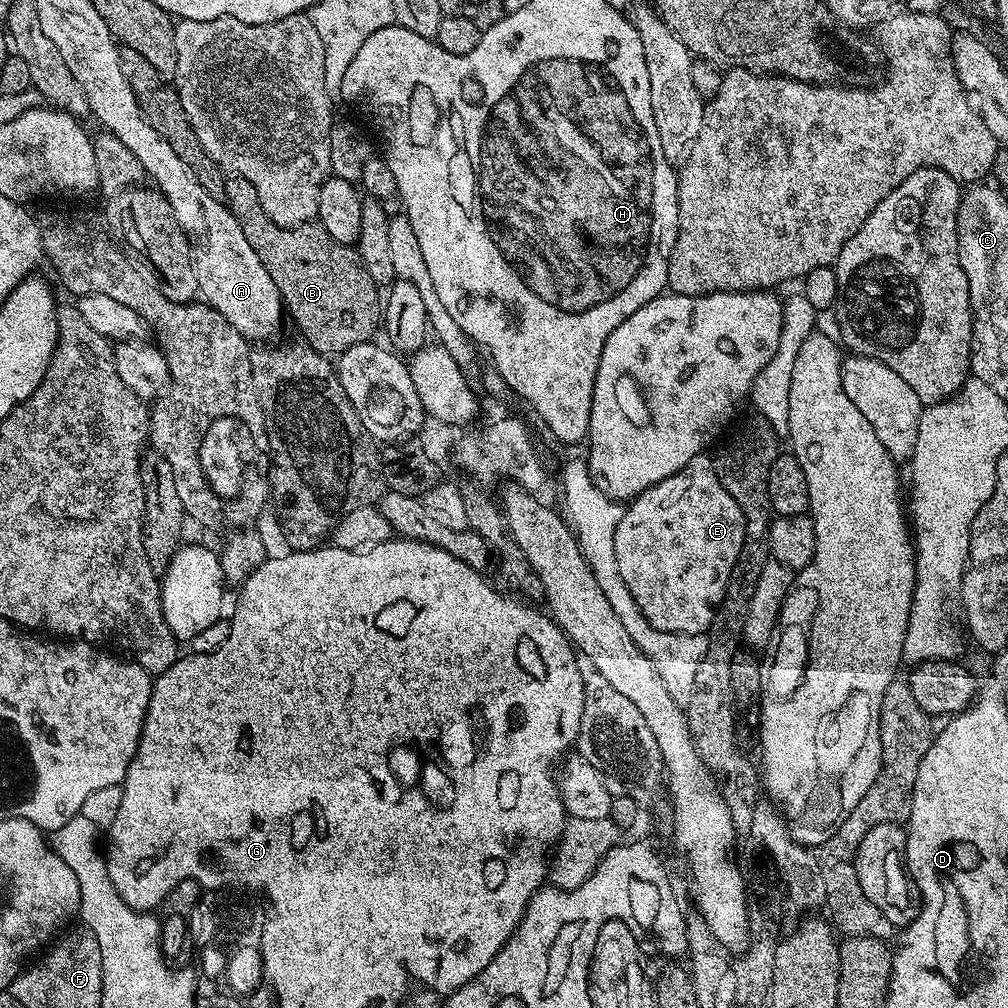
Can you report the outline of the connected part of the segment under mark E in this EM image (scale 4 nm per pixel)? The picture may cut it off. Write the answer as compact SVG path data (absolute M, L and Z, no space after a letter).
M701 454L690 458L678 474L650 486L625 507L622 522L614 530L614 554L618 558L618 574L634 594L638 610L646 614L650 626L663 632L687 636L707 633L716 617L716 609L724 600L734 562L738 562L744 545L744 515L730 498L726 486L718 482L713 457Z

